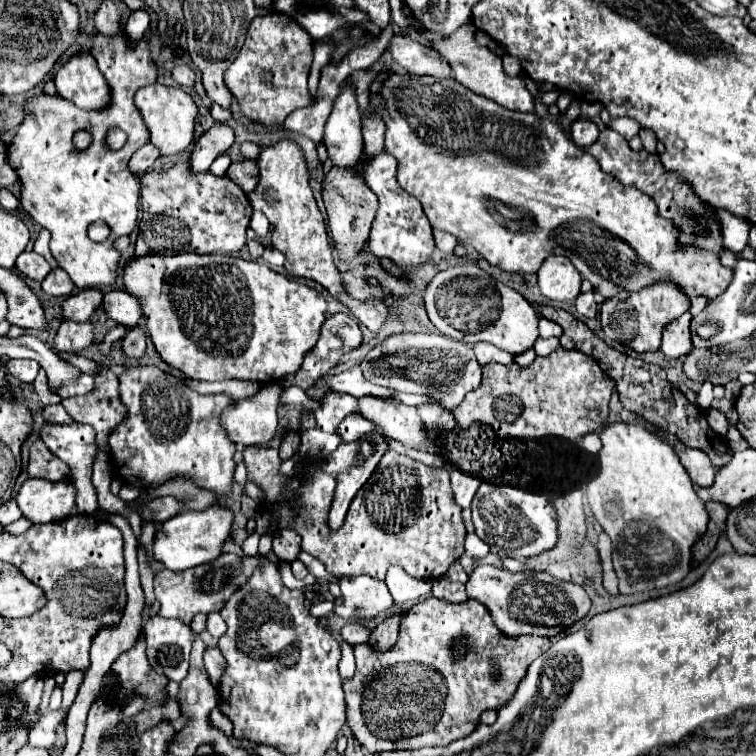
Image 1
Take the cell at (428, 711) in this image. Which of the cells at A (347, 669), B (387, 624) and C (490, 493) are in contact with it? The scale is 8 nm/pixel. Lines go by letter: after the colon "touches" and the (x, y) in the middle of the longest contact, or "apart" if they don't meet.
A: touches (355, 665)
B: touches (393, 644)
C: apart

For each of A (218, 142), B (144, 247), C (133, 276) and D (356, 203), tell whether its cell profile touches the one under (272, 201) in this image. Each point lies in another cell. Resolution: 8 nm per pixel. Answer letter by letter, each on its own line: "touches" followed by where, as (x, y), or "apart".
A: apart
B: touches (249, 202)
C: touches (287, 274)
D: touches (330, 242)

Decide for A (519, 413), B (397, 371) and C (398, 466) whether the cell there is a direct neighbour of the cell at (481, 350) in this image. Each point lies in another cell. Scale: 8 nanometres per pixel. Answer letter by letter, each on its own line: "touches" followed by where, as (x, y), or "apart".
A: touches (498, 362)
B: touches (474, 355)
C: apart

